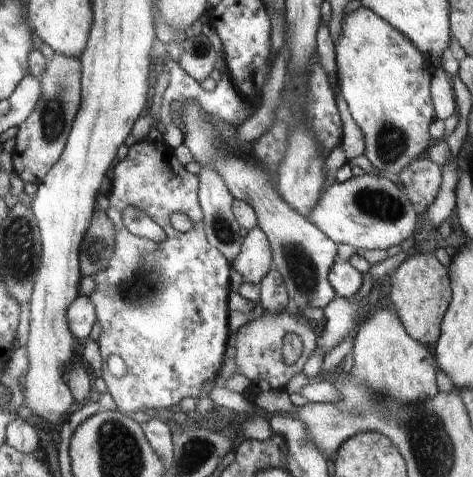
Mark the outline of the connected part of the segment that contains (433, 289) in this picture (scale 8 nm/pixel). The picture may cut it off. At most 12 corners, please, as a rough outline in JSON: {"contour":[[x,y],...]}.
{"contour":[[435,253],[408,256],[389,276],[411,337],[434,345],[453,299]]}

